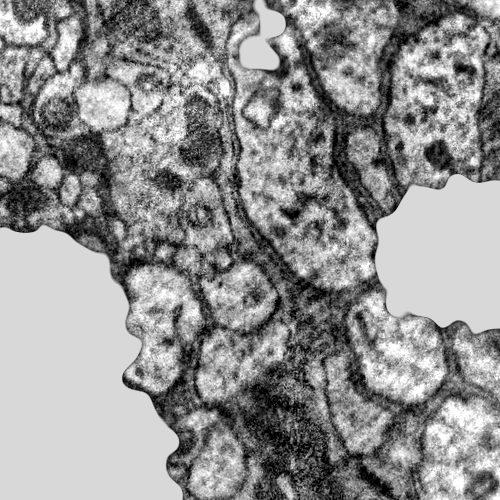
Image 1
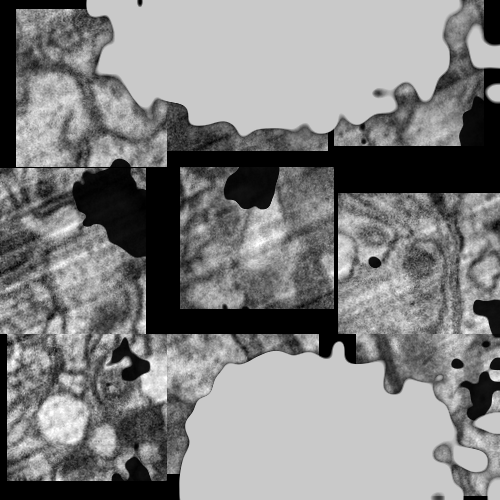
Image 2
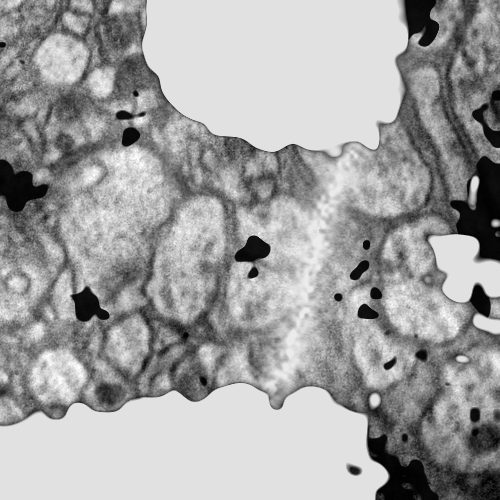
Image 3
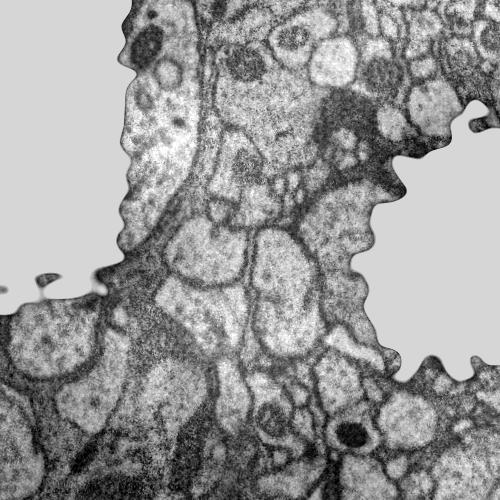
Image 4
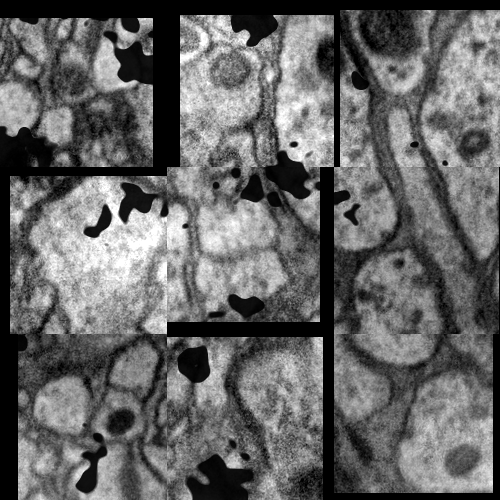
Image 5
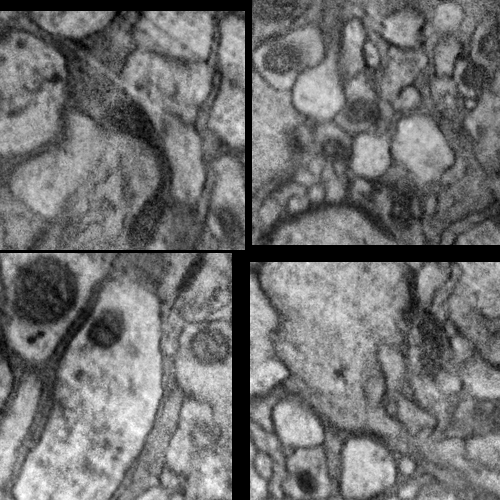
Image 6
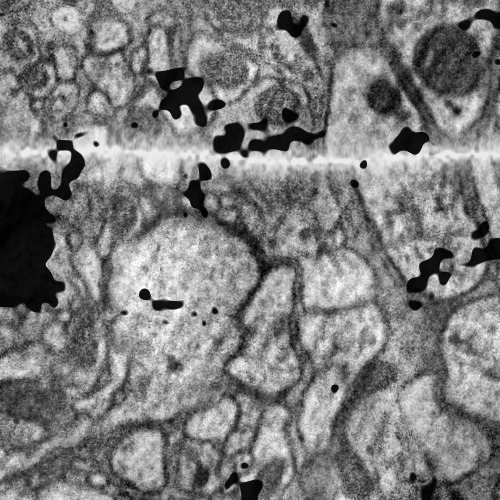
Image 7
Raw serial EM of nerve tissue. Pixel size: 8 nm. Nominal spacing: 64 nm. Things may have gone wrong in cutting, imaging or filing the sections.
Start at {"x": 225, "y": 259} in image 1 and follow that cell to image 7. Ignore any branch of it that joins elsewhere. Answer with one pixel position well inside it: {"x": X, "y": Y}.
{"x": 332, "y": 240}

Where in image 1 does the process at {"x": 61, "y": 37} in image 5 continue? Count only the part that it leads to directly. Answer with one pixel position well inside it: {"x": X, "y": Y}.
{"x": 46, "y": 70}

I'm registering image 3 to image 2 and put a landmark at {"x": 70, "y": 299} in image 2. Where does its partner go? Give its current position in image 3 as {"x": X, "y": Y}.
{"x": 82, "y": 253}

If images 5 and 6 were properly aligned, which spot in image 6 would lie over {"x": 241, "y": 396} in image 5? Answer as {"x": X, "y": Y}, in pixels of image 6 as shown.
{"x": 156, "y": 186}

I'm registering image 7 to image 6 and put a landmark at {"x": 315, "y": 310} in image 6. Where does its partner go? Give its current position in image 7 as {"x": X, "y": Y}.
{"x": 201, "y": 303}

